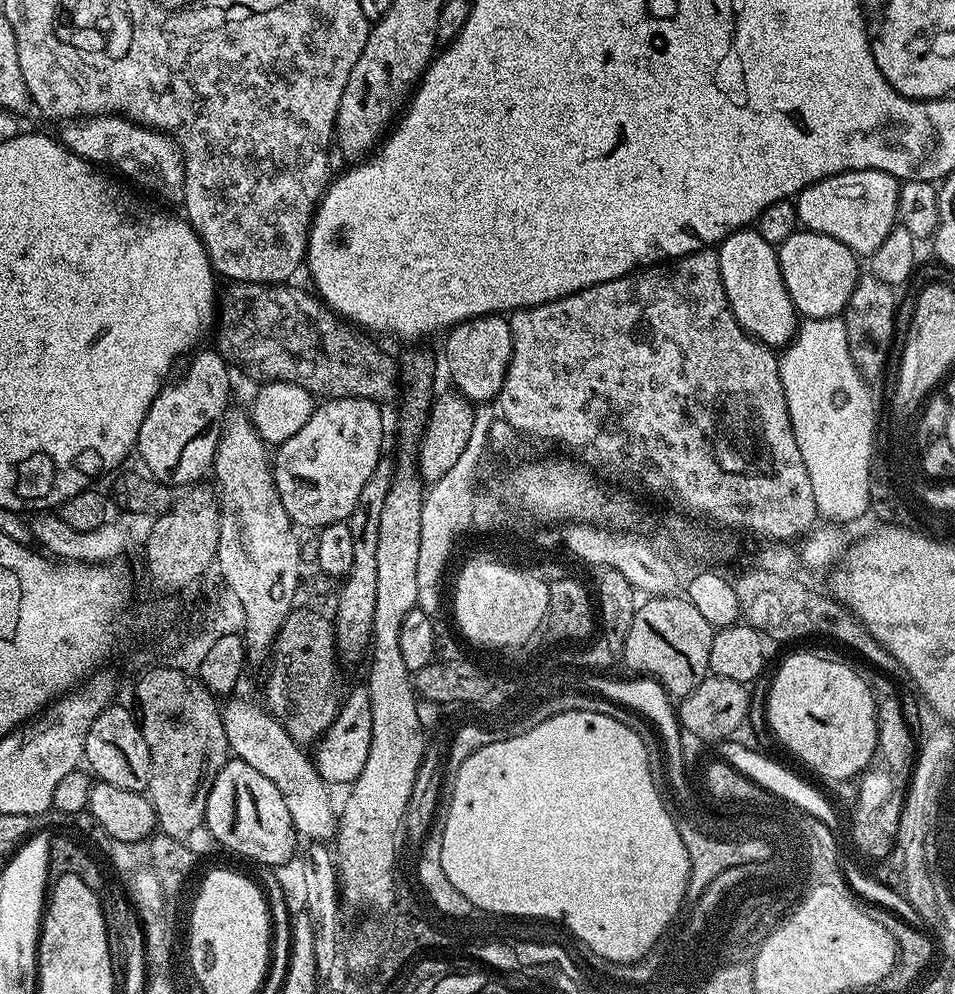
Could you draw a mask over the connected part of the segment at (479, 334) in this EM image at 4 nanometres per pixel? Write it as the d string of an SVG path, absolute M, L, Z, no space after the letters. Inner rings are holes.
M500 314L479 316L447 329L444 338L444 364L452 379L451 387L473 402L495 401L502 390L512 357L512 331L508 320Z

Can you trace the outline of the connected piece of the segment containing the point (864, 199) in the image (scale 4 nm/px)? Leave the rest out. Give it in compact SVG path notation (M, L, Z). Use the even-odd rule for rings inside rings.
M863 168L806 186L795 197L794 207L801 225L807 231L838 238L838 242L855 252L857 257L871 258L874 250L886 242L886 234L897 227L900 188L901 181L896 177Z

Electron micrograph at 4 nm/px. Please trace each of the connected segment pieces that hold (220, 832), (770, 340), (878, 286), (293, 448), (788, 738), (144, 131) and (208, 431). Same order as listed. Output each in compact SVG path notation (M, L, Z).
M230 758L222 770L218 770L206 798L204 824L206 832L208 828L209 834L222 847L264 864L260 866L284 864L297 855L296 827L290 818L290 810L286 810L286 801L278 794L278 786L241 760Z
M749 226L731 232L725 240L721 240L718 251L722 286L726 290L726 298L734 318L748 335L769 348L776 350L787 345L798 331L798 313L782 278L777 249L766 242L766 238L762 238L755 227Z
M861 275L842 313L852 360L861 377L869 382L875 381L875 376L883 370L888 351L892 348L892 335L896 332L896 292L893 285L882 282L874 275Z
M366 397L325 399L300 430L275 449L272 476L276 479L278 498L282 498L282 506L286 506L286 514L293 525L319 530L347 521L362 494L362 486L366 486L370 474L374 474L382 459L380 447L384 444L384 416L380 408L377 401Z
M796 652L780 664L768 688L768 724L772 732L805 764L828 780L859 777L876 749L876 707L867 679L840 660L827 660L812 652Z
M123 114L77 118L61 128L64 129L58 132L60 143L83 160L108 170L117 168L121 177L129 176L134 183L168 200L179 201L183 197L184 155L180 152L180 145L169 133L146 128Z
M215 347L203 348L187 361L184 376L165 383L160 389L150 410L146 410L146 418L142 418L142 430L138 430L135 451L138 456L140 452L147 475L169 486L192 486L203 481L204 475L209 475L218 450L220 431L224 428L224 416L230 407L230 365Z

